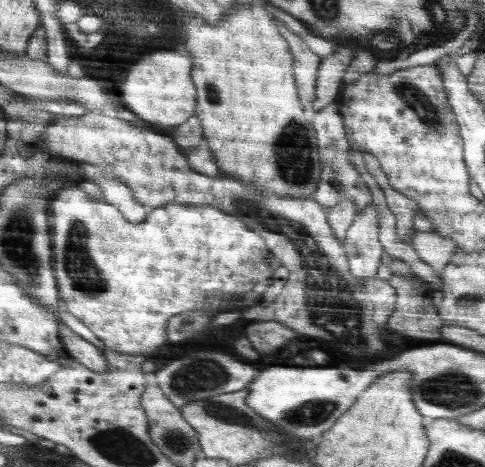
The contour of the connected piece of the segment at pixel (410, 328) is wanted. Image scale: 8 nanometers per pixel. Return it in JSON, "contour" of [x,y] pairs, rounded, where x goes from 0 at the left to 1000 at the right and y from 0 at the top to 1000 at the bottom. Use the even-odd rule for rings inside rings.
{"contour":[[[808,589],[804,610],[819,619],[819,668],[804,677],[804,694],[796,709],[825,715],[845,726],[862,726],[868,734],[920,732],[909,715],[915,685],[903,675],[893,640],[849,630],[864,625],[866,617],[849,617],[841,597]]]}

